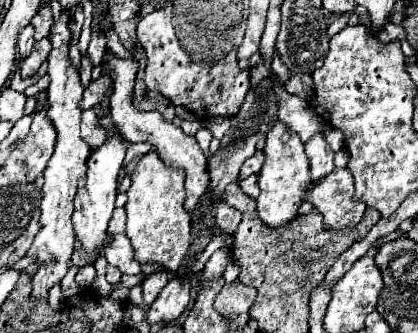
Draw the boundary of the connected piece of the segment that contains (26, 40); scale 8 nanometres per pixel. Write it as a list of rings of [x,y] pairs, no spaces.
[[[29,24],[21,30],[21,36],[19,36],[19,54],[21,54],[21,58],[25,58],[29,54],[29,50],[33,48],[33,44],[35,44],[33,34],[35,34],[33,24]]]

